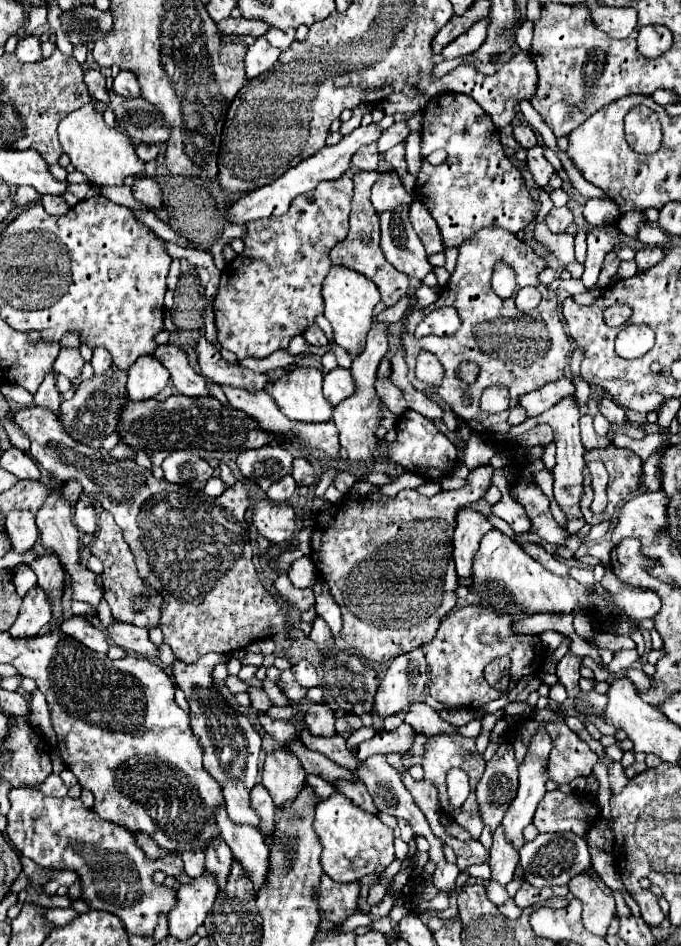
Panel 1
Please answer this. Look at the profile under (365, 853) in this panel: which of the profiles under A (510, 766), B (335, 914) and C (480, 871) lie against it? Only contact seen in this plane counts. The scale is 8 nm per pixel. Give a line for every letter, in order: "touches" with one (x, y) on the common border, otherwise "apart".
A: apart
B: touches (337, 880)
C: apart

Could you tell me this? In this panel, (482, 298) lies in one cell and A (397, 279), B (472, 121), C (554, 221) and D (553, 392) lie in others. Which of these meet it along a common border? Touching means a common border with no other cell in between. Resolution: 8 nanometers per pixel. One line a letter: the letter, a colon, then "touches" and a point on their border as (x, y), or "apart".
A: apart
B: touches (488, 226)
C: apart
D: touches (539, 387)

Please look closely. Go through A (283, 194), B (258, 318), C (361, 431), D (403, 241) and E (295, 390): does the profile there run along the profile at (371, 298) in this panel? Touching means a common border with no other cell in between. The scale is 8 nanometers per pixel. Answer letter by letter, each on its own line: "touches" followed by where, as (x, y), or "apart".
A: apart
B: touches (321, 288)
C: touches (365, 340)
D: apart
E: apart

